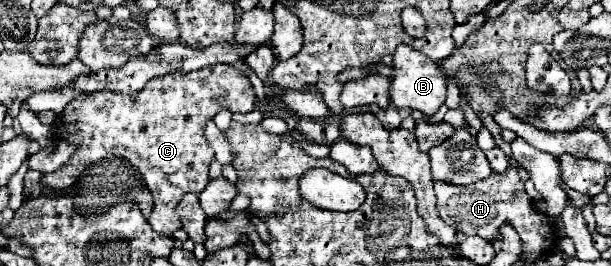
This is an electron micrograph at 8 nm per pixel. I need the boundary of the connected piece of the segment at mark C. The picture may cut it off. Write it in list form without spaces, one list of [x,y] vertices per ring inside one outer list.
[[[212,64],[196,72],[188,74],[166,74],[160,78],[150,80],[144,90],[134,92],[134,94],[114,94],[114,92],[94,92],[90,96],[78,98],[72,104],[66,106],[64,118],[68,122],[74,122],[78,132],[70,138],[68,142],[76,144],[78,150],[74,156],[56,172],[44,174],[42,184],[52,184],[44,186],[48,192],[58,192],[60,188],[70,188],[74,184],[96,184],[96,194],[112,194],[112,180],[122,180],[124,172],[138,170],[144,178],[144,184],[154,196],[154,210],[150,214],[152,228],[162,234],[172,234],[176,232],[182,224],[174,212],[176,204],[186,192],[200,192],[204,184],[208,184],[208,164],[214,158],[214,152],[208,148],[204,136],[204,124],[214,118],[218,110],[230,110],[230,112],[252,112],[256,108],[256,92],[250,84],[250,80],[236,70],[230,64]]]

